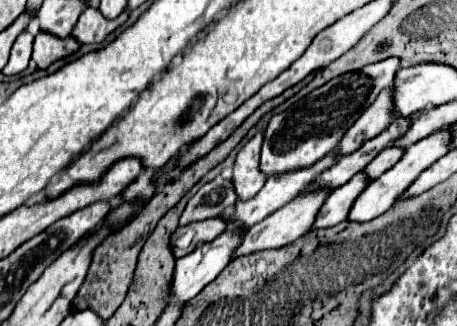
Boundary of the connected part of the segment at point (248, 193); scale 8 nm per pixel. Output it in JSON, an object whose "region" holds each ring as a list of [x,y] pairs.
{"region":[[[259,131],[237,153],[231,181],[233,181],[233,187],[235,187],[237,199],[241,199],[241,201],[251,199],[265,185],[265,177],[261,175],[261,171],[257,167],[259,151],[261,151],[261,141],[263,141],[263,133]]]}

